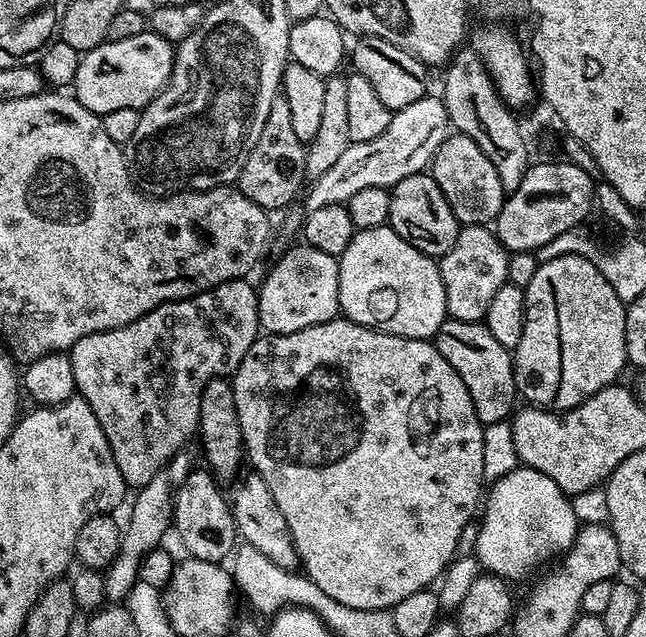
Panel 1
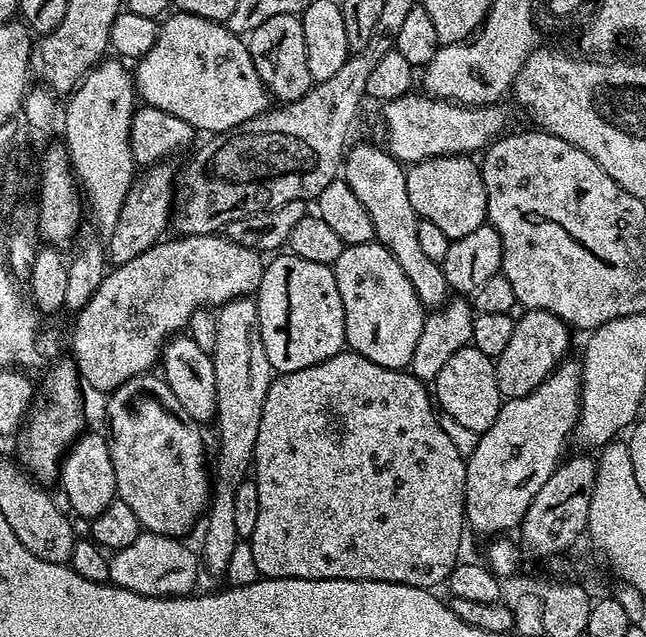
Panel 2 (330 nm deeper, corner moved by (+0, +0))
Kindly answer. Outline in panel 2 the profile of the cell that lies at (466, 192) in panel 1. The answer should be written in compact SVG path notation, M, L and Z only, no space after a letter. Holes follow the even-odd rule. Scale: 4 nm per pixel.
M471 155L419 160L406 171L406 194L410 194L410 206L414 206L417 216L434 222L450 242L478 230L488 219L486 182Z

